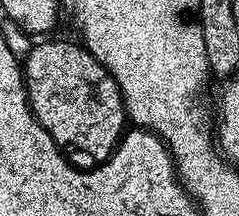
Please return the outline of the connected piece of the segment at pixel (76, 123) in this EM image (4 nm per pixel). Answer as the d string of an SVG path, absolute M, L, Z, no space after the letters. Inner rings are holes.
M44 38L41 42L33 43L32 48L28 51L28 55L22 60L22 75L24 77L24 89L28 92L28 105L32 107L32 113L36 121L43 126L50 134L50 138L54 138L54 142L59 144L61 149L69 150L73 148L76 152L81 152L84 156L89 156L92 162L103 162L116 151L125 131L126 131L126 117L124 115L124 99L118 90L118 82L114 82L111 74L102 66L102 62L98 62L91 56L87 48L81 46L79 43L71 44L68 40L48 40L52 38Z

